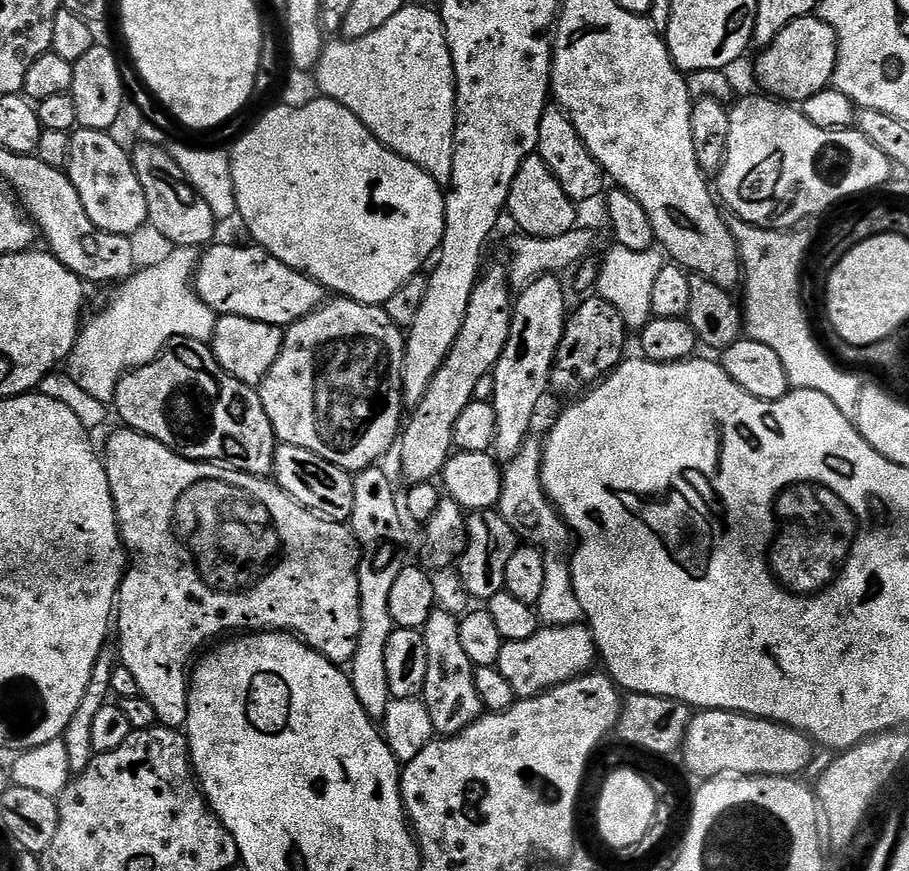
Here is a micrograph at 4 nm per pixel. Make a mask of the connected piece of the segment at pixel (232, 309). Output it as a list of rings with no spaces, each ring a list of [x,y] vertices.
[[[213,243],[201,255],[194,281],[196,293],[212,312],[254,318],[254,322],[270,322],[287,329],[289,324],[306,318],[326,302],[326,289],[317,280],[286,266],[286,262],[278,262],[265,248],[239,248],[236,244],[220,243]]]

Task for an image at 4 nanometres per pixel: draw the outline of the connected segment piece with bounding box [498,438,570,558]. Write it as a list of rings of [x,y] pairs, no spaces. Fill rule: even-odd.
[[[535,439],[527,440],[522,446],[522,450],[512,460],[507,461],[503,473],[504,482],[498,505],[500,516],[506,518],[506,522],[510,522],[517,537],[525,545],[539,548],[545,557],[560,556],[564,551],[567,553],[570,529],[564,523],[564,519],[561,518],[556,507],[548,503],[548,497],[544,494],[542,478],[538,471],[538,444],[535,444]]]

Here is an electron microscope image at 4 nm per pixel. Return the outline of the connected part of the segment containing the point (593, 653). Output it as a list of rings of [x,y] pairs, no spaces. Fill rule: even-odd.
[[[583,623],[561,628],[541,627],[539,632],[522,642],[506,642],[500,651],[499,669],[502,678],[510,682],[517,698],[541,696],[554,686],[593,671],[598,653],[592,631]]]

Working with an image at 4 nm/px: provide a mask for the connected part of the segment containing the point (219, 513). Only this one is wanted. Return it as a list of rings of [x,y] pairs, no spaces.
[[[120,426],[120,429],[102,448],[104,469],[110,482],[110,494],[116,507],[116,522],[120,525],[120,539],[126,549],[126,571],[120,581],[118,611],[114,616],[114,636],[120,639],[118,647],[119,663],[138,682],[140,695],[150,706],[154,706],[157,721],[163,727],[183,729],[188,722],[188,685],[192,655],[203,644],[211,645],[215,636],[223,632],[244,634],[254,632],[286,632],[308,644],[318,654],[322,654],[331,664],[351,665],[358,650],[358,634],[362,634],[362,606],[360,605],[360,549],[352,535],[351,527],[338,520],[327,520],[309,508],[304,508],[290,494],[282,491],[271,479],[251,476],[245,472],[235,472],[227,466],[203,460],[188,460],[174,450],[162,446],[154,438],[136,432],[133,428]]]

